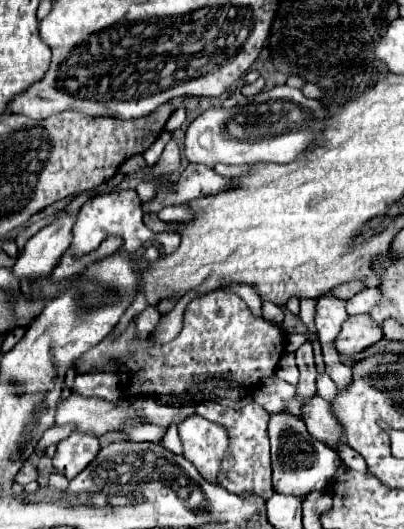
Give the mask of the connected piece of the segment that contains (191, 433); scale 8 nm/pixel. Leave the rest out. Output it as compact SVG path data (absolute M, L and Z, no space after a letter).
M193 414L179 426L179 436L185 448L185 458L193 462L207 482L217 482L221 464L229 452L227 430L199 414Z

